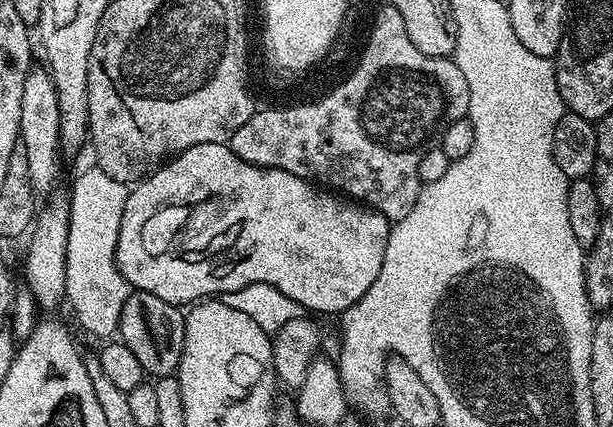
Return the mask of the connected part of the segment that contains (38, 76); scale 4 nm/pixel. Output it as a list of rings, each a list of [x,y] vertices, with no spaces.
[[[32,68],[25,76],[25,84],[21,88],[18,145],[25,148],[25,160],[29,160],[29,180],[36,195],[47,196],[56,189],[55,181],[59,178],[59,154],[61,155],[60,132],[61,108],[57,104],[57,88],[46,69]]]

